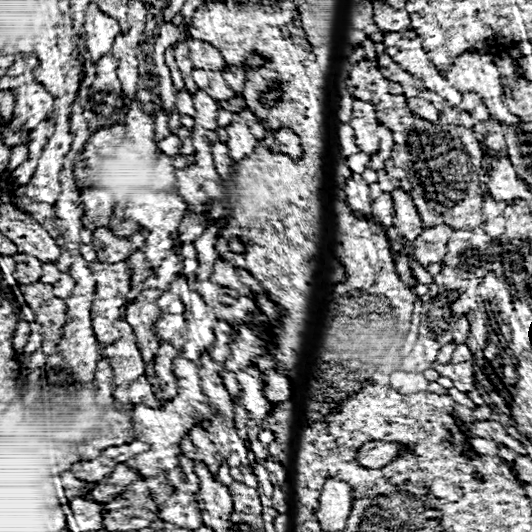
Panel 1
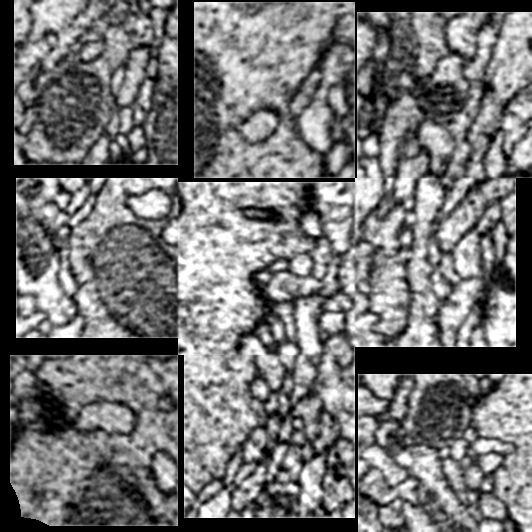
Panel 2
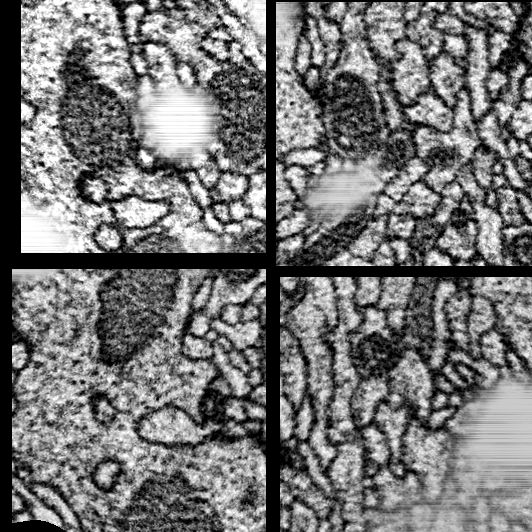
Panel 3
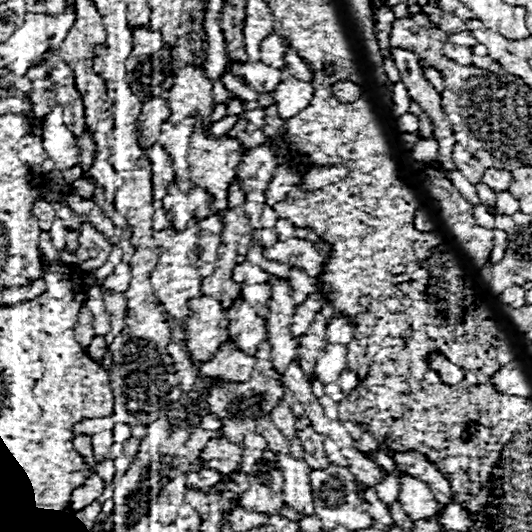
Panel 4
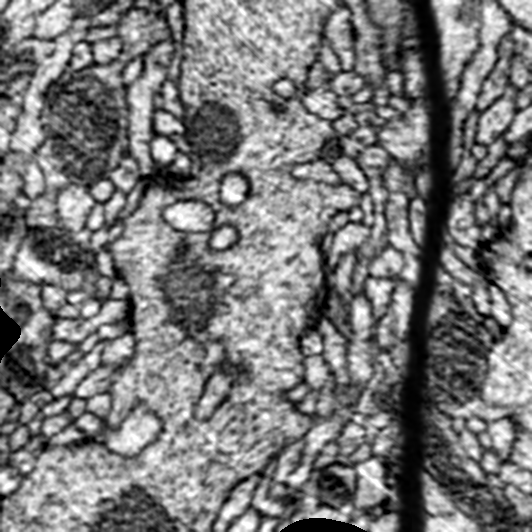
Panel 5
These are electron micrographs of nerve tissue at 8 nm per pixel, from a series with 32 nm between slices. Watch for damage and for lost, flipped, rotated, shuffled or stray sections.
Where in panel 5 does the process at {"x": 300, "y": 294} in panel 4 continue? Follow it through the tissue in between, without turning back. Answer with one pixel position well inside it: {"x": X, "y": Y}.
{"x": 343, "y": 271}

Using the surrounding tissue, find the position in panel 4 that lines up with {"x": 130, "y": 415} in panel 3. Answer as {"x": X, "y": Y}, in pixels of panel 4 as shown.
{"x": 480, "y": 373}

